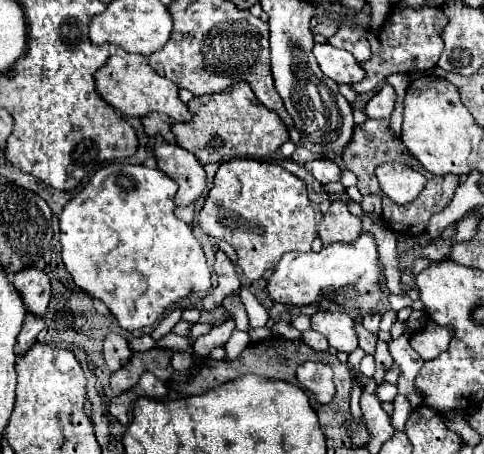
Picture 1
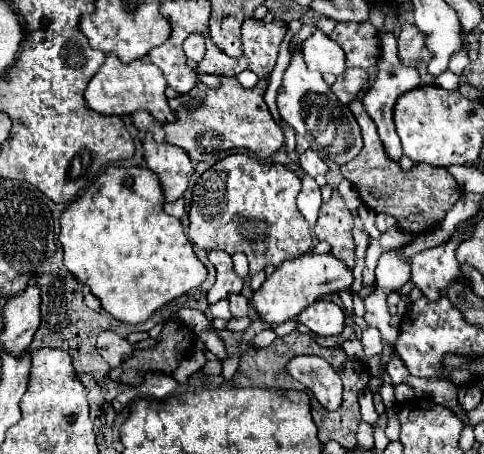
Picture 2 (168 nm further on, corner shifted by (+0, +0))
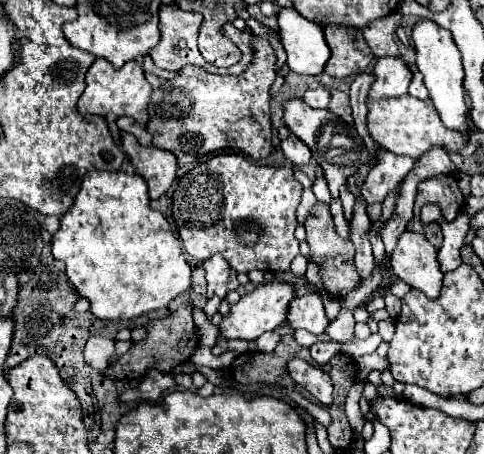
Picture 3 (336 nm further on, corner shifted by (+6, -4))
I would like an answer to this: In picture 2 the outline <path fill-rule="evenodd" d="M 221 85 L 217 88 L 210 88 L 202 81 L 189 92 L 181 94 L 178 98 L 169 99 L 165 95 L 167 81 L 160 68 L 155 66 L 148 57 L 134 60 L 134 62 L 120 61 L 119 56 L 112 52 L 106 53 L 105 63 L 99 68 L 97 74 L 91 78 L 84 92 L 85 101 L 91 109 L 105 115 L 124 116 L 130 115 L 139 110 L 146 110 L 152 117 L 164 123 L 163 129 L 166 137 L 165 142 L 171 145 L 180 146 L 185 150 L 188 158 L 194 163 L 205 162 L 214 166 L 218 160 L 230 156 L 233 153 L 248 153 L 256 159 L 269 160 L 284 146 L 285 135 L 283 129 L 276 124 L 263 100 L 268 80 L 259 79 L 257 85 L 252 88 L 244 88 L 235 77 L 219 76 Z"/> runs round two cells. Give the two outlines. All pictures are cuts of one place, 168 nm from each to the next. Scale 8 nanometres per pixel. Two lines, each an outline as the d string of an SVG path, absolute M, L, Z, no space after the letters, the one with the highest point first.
M108 52L105 63L89 81L84 97L87 105L101 114L121 117L139 110L146 110L161 123L173 123L176 115L165 95L167 86L162 70L155 66L148 57L126 63L120 61L117 54Z
M219 76L221 85L217 88L210 88L202 81L189 92L181 94L178 98L169 99L169 106L175 112L176 120L173 123L164 123L163 129L166 137L165 142L171 145L180 146L185 150L188 158L194 163L205 162L214 166L218 160L230 156L233 153L248 153L256 159L269 160L284 146L285 135L283 129L276 124L263 100L268 80L259 79L257 85L252 88L244 88L235 77Z

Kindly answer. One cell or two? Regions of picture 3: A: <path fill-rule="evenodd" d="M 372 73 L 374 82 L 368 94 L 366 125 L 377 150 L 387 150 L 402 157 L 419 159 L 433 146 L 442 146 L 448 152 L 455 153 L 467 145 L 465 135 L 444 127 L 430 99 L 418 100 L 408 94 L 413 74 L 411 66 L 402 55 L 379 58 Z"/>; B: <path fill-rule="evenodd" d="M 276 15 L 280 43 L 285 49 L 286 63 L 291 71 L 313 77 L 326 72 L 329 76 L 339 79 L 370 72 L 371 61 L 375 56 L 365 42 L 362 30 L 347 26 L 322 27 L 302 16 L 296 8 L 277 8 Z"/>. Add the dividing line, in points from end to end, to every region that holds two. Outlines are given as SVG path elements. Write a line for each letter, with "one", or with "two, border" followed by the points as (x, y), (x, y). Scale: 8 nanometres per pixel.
A: two, border (407, 93), (379, 100), (369, 100)
B: two, border (324, 27), (324, 40), (330, 50), (328, 60), (324, 64), (324, 71)

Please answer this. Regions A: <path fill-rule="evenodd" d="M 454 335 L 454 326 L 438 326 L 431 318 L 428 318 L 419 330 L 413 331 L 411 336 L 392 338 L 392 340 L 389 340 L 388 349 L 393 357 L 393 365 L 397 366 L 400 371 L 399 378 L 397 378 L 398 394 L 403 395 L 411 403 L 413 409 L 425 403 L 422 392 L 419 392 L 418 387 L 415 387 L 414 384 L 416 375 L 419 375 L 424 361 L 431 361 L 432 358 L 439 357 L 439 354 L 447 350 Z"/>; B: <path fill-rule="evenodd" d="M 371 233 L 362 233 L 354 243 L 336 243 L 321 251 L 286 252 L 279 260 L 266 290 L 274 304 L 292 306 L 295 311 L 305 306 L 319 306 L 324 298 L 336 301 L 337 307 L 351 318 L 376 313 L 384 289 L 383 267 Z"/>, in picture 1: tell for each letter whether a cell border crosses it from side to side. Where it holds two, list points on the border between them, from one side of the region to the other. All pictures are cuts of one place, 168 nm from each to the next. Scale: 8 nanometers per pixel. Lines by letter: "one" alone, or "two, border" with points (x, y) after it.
A: two, border (408, 336), (408, 344), (424, 360)
B: one

